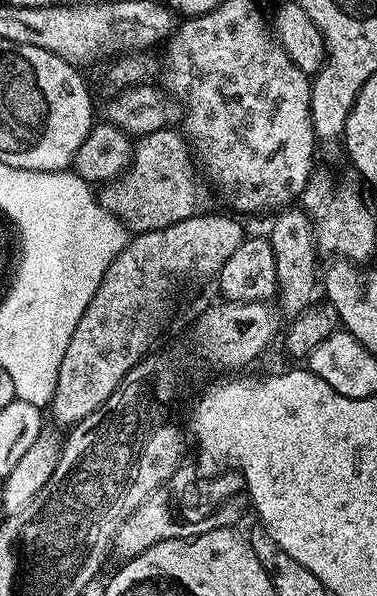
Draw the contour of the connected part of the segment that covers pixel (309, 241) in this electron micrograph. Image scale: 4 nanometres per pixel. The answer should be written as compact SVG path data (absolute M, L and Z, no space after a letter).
M288 207L275 214L276 222L272 225L272 233L267 234L267 239L274 247L274 261L278 267L278 303L285 314L297 315L313 303L317 296L315 293L318 293L318 242L313 218L307 217L300 209L292 208L296 207Z

